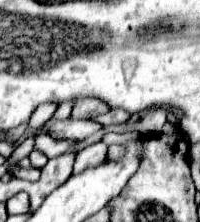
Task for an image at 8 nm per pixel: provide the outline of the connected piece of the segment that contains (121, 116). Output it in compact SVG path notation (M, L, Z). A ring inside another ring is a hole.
M111 109L107 115L97 115L93 117L93 121L97 121L99 125L113 125L113 123L125 123L131 117L131 113L123 111L123 109Z

